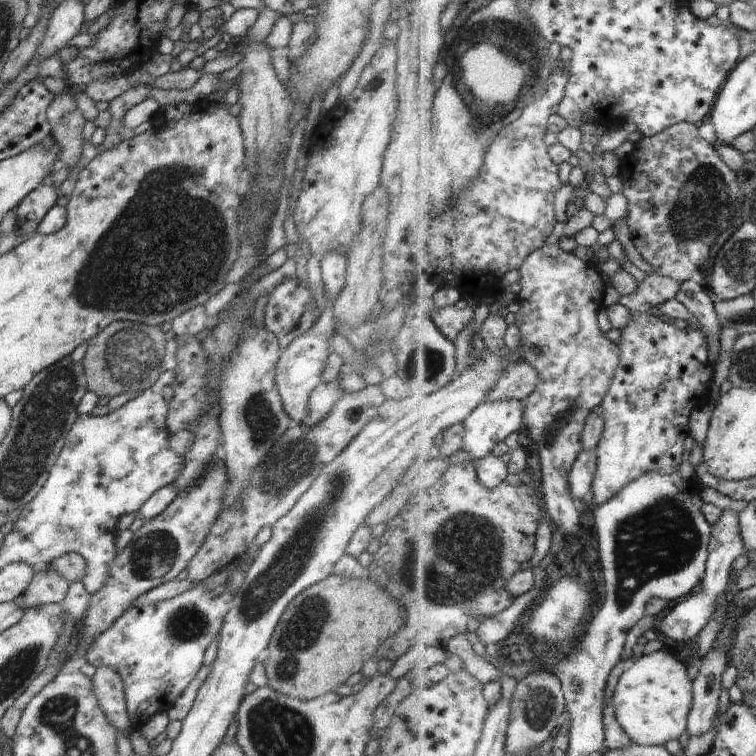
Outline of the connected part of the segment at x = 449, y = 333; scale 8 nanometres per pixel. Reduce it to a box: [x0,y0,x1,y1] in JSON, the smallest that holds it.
[433,304,478,342]

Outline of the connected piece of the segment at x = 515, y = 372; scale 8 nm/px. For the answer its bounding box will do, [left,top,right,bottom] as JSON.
[488,361,543,401]

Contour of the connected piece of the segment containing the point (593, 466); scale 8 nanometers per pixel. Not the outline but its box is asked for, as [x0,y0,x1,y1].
[571,450,599,502]

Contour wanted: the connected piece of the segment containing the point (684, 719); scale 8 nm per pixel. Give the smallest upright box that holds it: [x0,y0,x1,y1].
[615,647,695,747]

